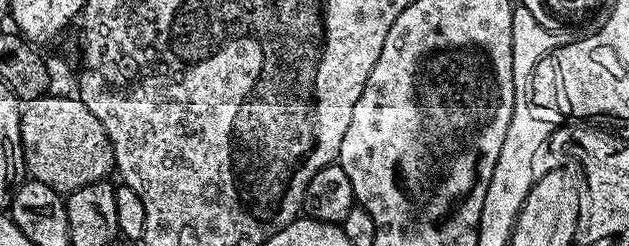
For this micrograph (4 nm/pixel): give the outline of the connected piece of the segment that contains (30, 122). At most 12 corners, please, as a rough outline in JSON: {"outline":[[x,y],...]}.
{"outline":[[78,96],[27,101],[27,175],[64,196],[115,171]]}

